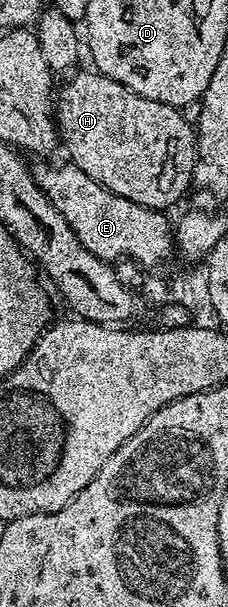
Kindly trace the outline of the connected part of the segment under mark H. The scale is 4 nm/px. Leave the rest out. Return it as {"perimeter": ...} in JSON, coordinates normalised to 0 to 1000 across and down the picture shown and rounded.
{"perimeter":[[[417,115],[351,117],[281,145],[259,145],[254,161],[237,170],[237,201],[254,211],[254,229],[298,247],[294,260],[329,275],[360,278],[360,285],[377,285],[377,292],[395,292],[412,298],[430,298],[430,305],[447,305],[465,311],[482,311],[482,318],[500,318],[518,325],[553,325],[553,331],[579,331],[623,341],[654,341],[662,348],[719,348],[737,344],[750,334],[772,334],[807,321],[807,313],[829,313],[842,298],[842,280],[860,270],[860,219],[838,201],[807,198],[811,185],[785,176],[750,176],[724,170],[693,166],[658,166],[627,163],[623,158],[539,143],[531,137],[504,137],[496,130],[469,130],[461,124],[425,120]]]}

